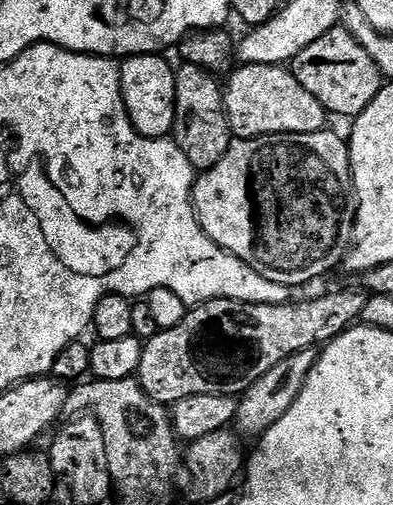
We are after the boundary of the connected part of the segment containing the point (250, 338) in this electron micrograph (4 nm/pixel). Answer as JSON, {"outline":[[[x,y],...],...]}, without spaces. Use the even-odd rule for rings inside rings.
{"outline":[[[349,286],[346,290],[333,290],[330,294],[321,294],[318,298],[313,298],[310,302],[297,302],[290,300],[283,304],[255,304],[254,302],[240,302],[239,300],[231,300],[230,298],[216,298],[210,302],[203,302],[200,306],[194,306],[186,313],[185,318],[179,324],[175,324],[175,328],[167,328],[166,330],[158,330],[157,335],[145,342],[145,351],[143,352],[143,360],[139,364],[136,377],[141,383],[141,387],[147,392],[147,396],[151,396],[151,400],[161,403],[162,406],[172,407],[174,402],[183,400],[187,396],[207,396],[208,394],[231,394],[240,396],[245,393],[247,388],[251,388],[251,384],[255,384],[255,380],[259,380],[259,376],[263,376],[267,372],[271,372],[271,368],[275,368],[275,364],[279,364],[279,360],[287,360],[287,356],[291,356],[300,350],[312,350],[314,348],[324,347],[326,342],[332,342],[350,326],[354,325],[360,319],[363,308],[367,305],[369,294],[364,289]]]}

